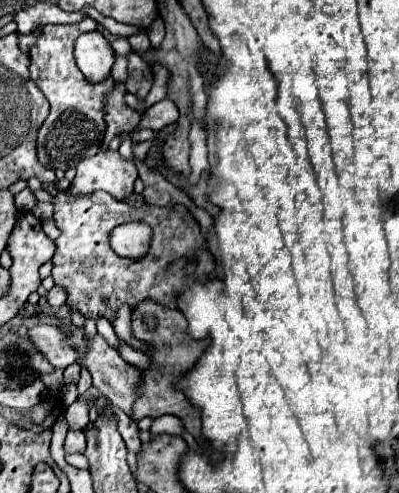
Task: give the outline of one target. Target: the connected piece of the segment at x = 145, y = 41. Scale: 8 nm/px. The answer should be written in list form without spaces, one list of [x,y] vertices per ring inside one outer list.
[[[139,32],[139,34],[135,34],[135,36],[129,37],[128,40],[135,52],[147,52],[147,50],[151,48],[148,35],[143,34],[143,32]]]

